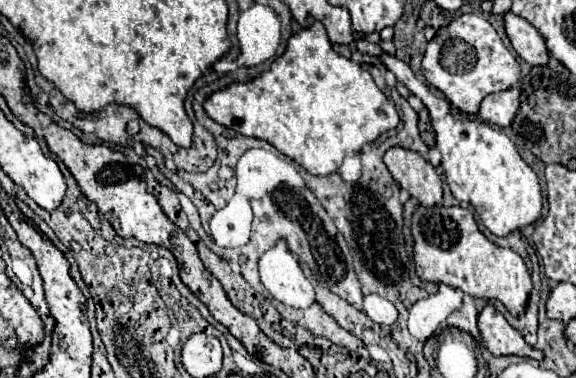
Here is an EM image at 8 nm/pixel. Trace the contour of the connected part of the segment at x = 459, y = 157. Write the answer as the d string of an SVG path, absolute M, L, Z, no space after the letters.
M383 52L379 56L379 62L397 76L397 82L405 84L427 106L433 130L437 134L437 148L443 154L441 166L447 184L459 202L473 204L485 228L489 228L495 236L507 236L541 218L543 196L537 174L519 156L515 144L501 130L491 128L481 120L469 120L457 110L453 110L447 100L433 96L425 82L415 78L409 64L395 58L393 54Z

